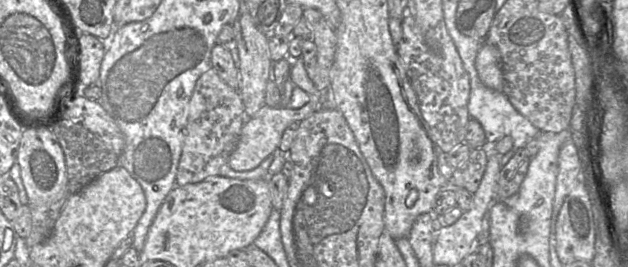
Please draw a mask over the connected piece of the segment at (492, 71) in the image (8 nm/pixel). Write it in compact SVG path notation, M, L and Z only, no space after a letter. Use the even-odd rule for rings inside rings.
M482 43L477 52L475 67L480 81L486 87L502 91L501 59L498 50L494 46Z

